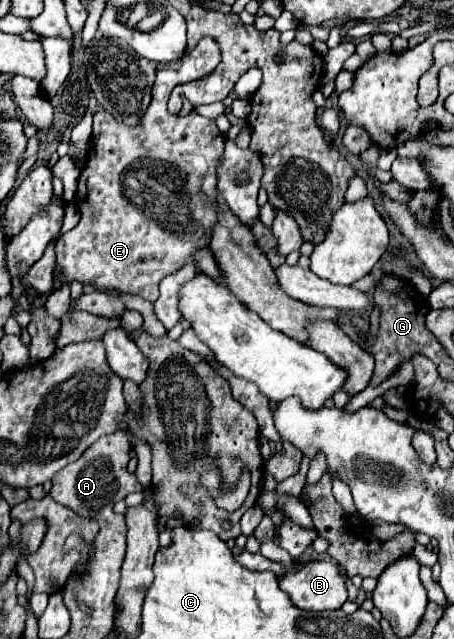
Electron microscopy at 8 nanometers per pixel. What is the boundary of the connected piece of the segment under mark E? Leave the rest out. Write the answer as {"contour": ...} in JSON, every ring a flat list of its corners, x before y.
{"contour":[[211,37,202,38,194,49,186,51,182,63,180,63,180,69,160,69,158,75,156,75,156,83,154,83,154,89,152,89,152,103,148,107,148,111,144,113,142,117,142,125,138,127,126,127,122,123,118,123,116,119,112,119,110,113,104,113,102,109,94,115,94,127,92,127,92,139,90,139,90,149,88,149,88,157,86,157,86,163,84,163,84,169,80,173,80,179,78,179,78,191,76,191,76,205,82,213,82,219,80,223,68,231,68,233,62,233,54,245,56,249,56,267,60,267,60,273,64,277,66,283,72,283,72,281,78,281,78,283,92,283,96,287,112,287,112,289,118,289,118,291,124,291,124,293,130,293,130,295,140,295,148,301,156,301,158,299,158,283,166,277,176,273,184,266,184,260,189,257,196,249,200,247,208,246,210,241,212,225,216,223,216,209,214,209,214,199,218,195,218,189,216,189,216,183,218,183,218,163,220,163,220,155,224,151,224,141,226,137,220,133,216,121,212,119,204,119,200,117,198,113,188,113,184,117,178,117,178,115,170,115,168,109,166,109,166,103,168,103,168,97,170,97,170,91,178,85,178,83,188,83,188,81,194,81,194,79,202,79,206,77,212,69,216,69,216,65,220,63,220,47,214,39]]}

